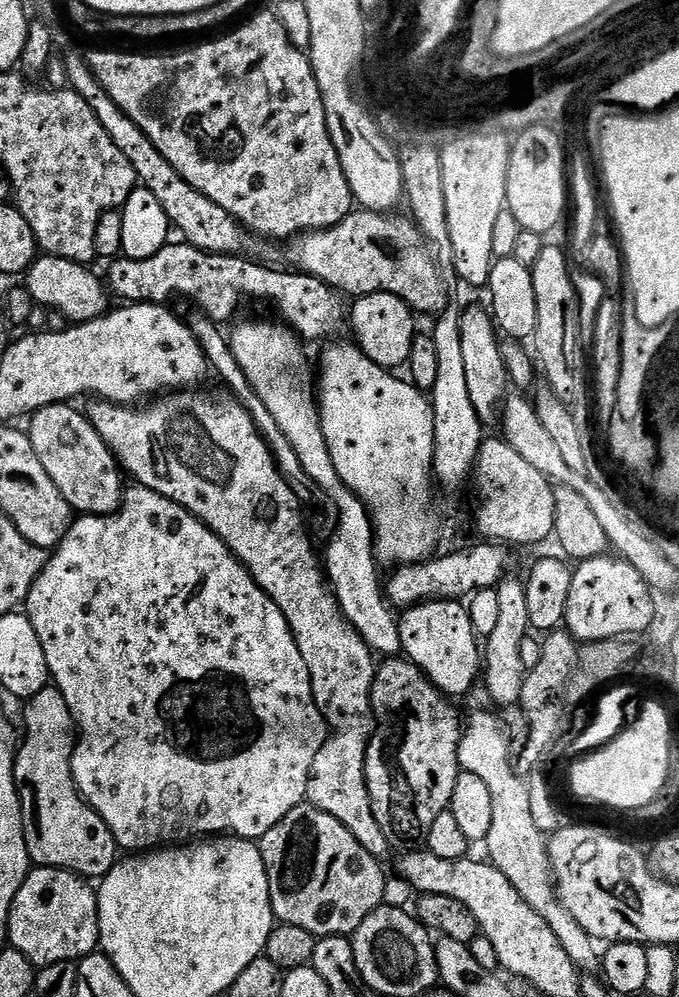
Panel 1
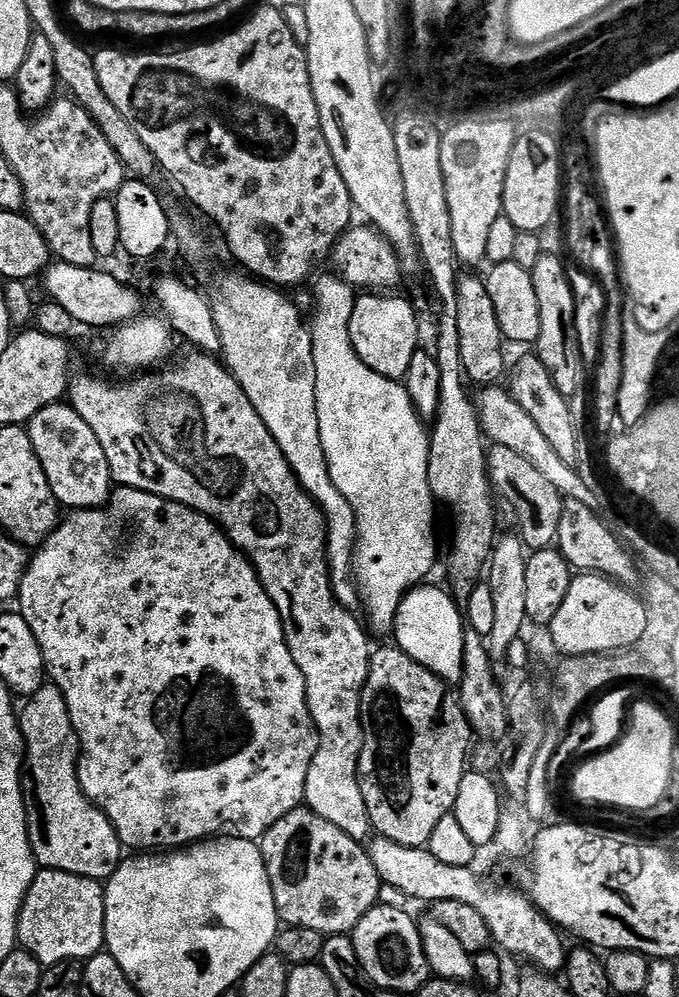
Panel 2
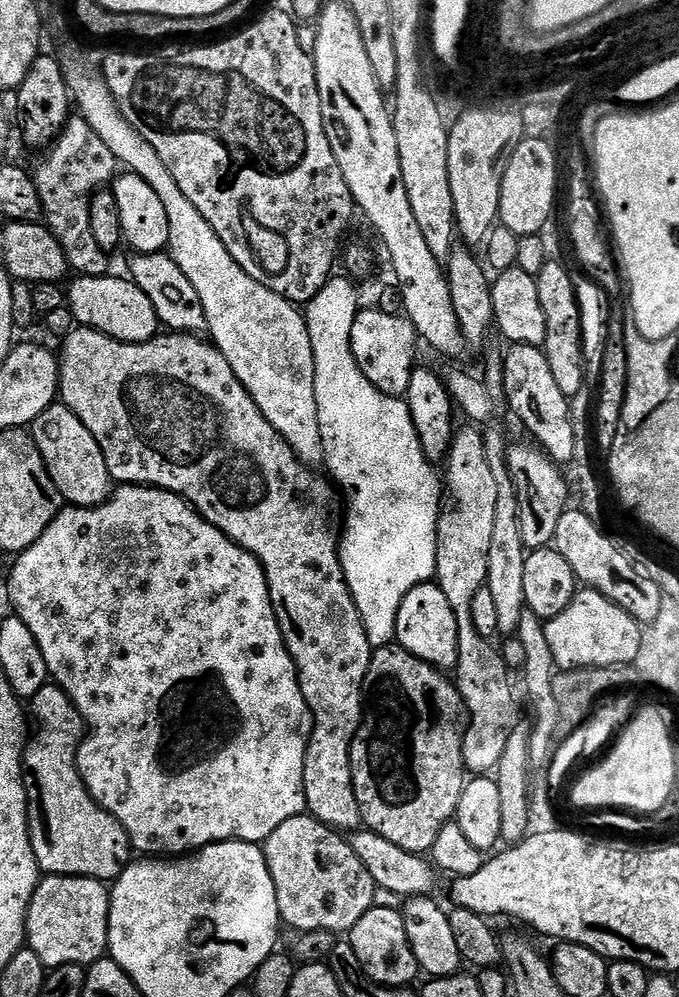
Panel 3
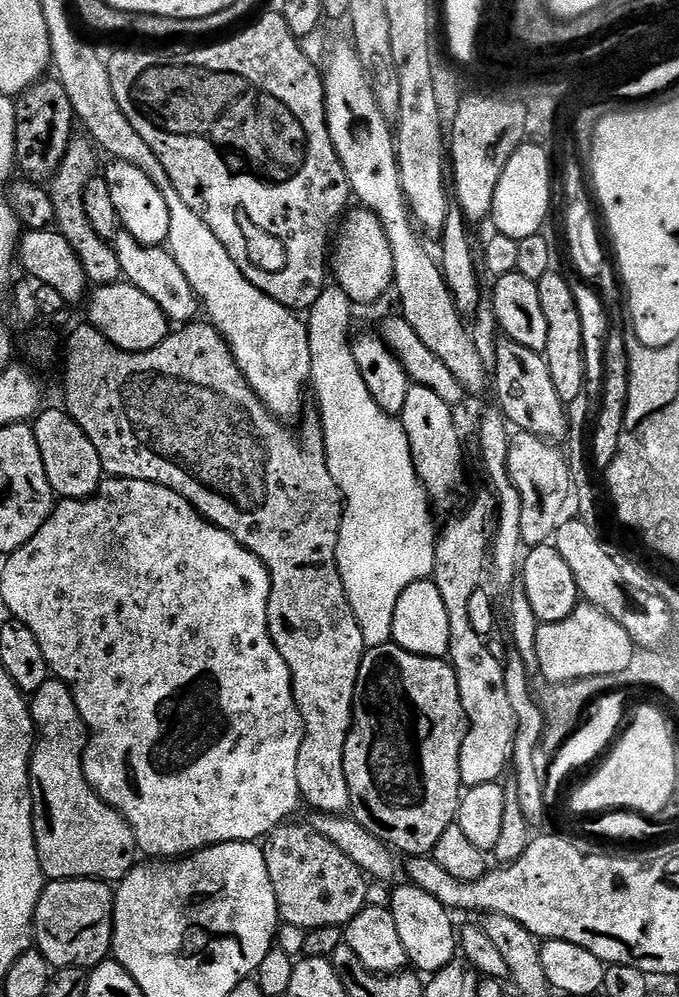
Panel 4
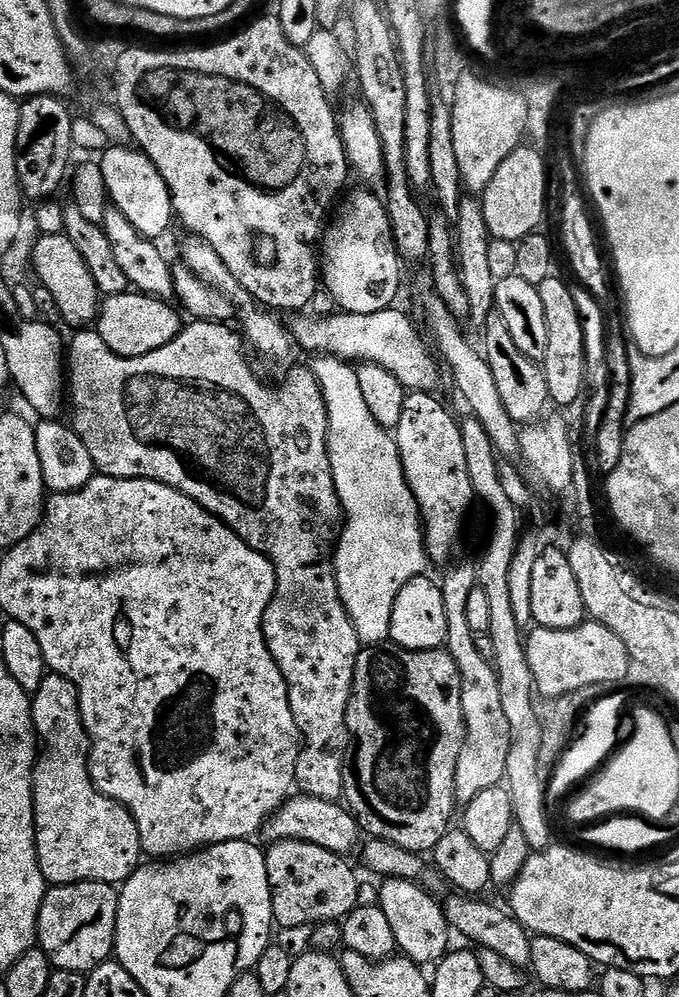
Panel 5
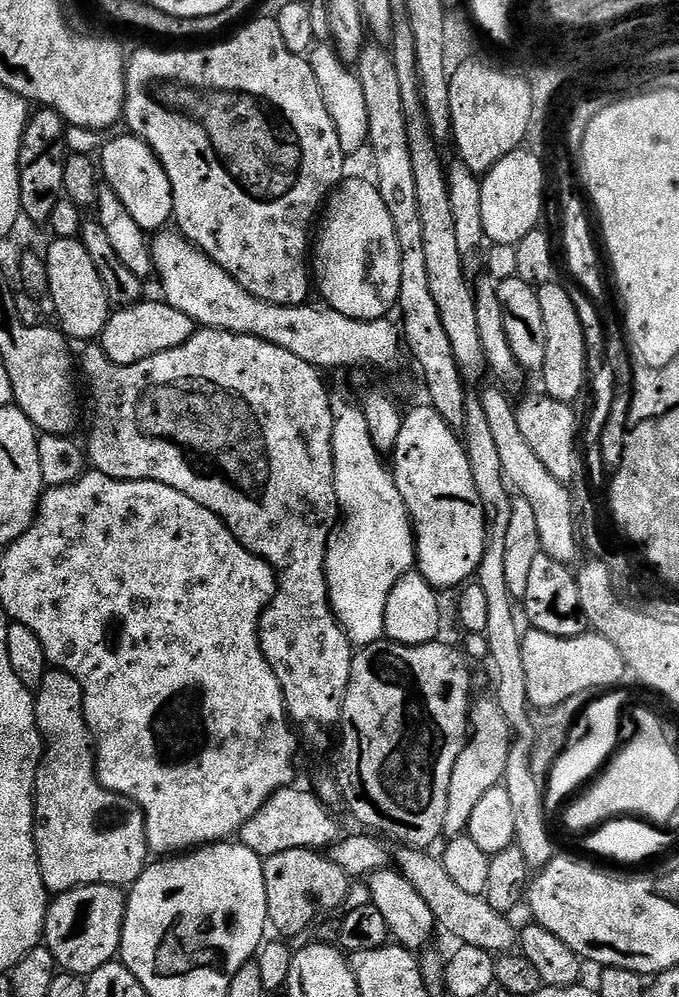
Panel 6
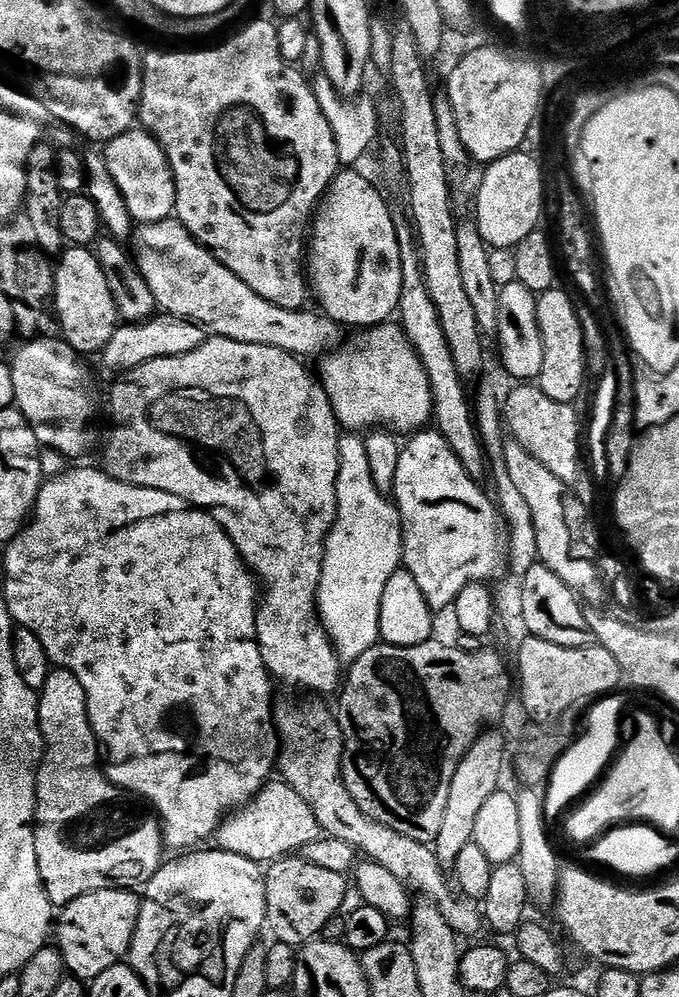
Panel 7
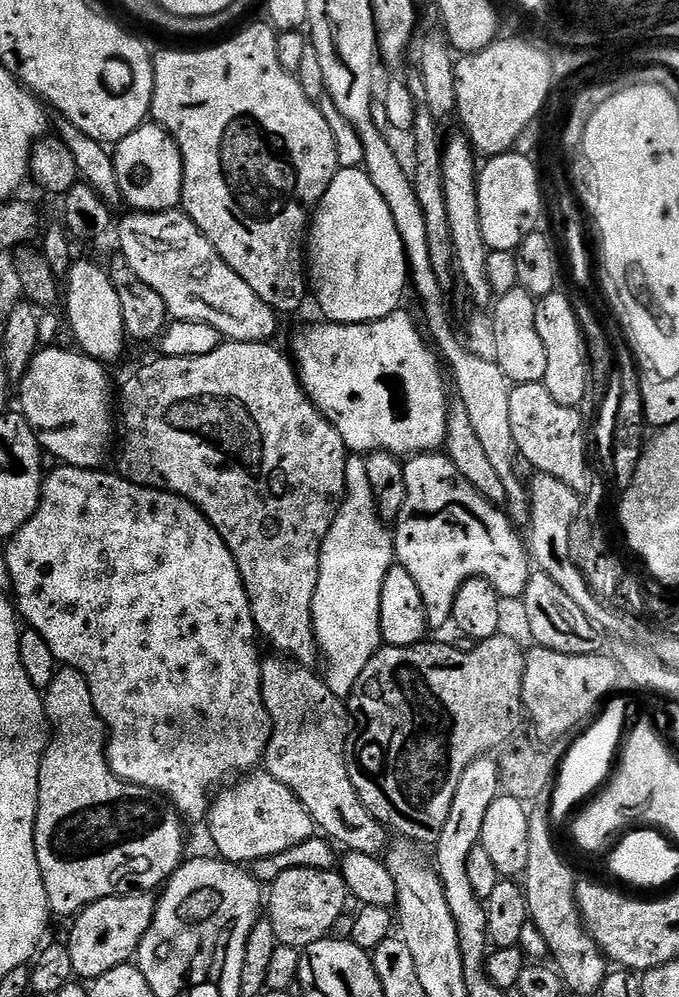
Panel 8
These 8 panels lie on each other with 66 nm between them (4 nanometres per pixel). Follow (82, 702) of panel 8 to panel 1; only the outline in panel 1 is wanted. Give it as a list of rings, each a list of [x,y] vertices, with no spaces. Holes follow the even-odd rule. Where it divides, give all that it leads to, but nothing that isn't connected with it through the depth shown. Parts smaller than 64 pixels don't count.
[[[54,686],[43,688],[38,694],[27,697],[24,708],[24,732],[22,728],[22,739],[18,744],[16,753],[16,789],[20,795],[20,805],[22,806],[22,818],[24,819],[24,837],[26,838],[26,846],[28,847],[28,859],[33,865],[42,868],[65,868],[67,872],[74,872],[77,876],[85,878],[102,878],[106,873],[115,866],[118,859],[118,849],[116,847],[116,839],[113,838],[111,830],[106,826],[103,818],[95,812],[88,804],[87,800],[80,795],[76,788],[76,779],[72,776],[72,755],[76,749],[76,741],[78,733],[76,731],[76,723],[70,714],[70,706],[66,706],[66,698],[62,698],[62,694]]]

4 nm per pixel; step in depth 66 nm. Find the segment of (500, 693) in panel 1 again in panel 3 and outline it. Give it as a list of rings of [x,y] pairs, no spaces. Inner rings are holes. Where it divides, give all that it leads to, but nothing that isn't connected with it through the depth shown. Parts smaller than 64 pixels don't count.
[[[492,427],[484,432],[484,449],[486,462],[490,462],[490,471],[494,473],[494,482],[498,482],[498,512],[494,514],[494,535],[490,541],[490,570],[486,587],[494,598],[498,614],[498,633],[512,634],[517,631],[519,618],[525,609],[526,589],[522,587],[522,578],[526,574],[526,549],[520,529],[520,503],[505,460],[504,432],[500,428],[490,428]]]

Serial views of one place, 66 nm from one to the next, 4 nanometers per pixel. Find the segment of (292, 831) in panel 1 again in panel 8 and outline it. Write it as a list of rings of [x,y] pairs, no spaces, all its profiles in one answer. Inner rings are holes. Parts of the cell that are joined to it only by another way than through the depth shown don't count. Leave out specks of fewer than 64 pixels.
[[[299,868],[298,870],[286,870],[284,874],[278,874],[278,878],[274,883],[267,885],[266,888],[266,919],[274,926],[274,934],[276,935],[277,945],[285,944],[291,948],[306,949],[309,948],[314,942],[325,939],[331,933],[334,922],[338,922],[340,916],[345,915],[346,900],[350,895],[343,875],[336,870],[306,870],[305,868]]]

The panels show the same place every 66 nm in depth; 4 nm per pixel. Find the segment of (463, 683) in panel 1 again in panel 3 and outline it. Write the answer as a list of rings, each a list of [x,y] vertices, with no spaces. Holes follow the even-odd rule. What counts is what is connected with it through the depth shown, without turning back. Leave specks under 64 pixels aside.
[[[419,584],[406,594],[406,598],[402,598],[395,643],[422,662],[441,670],[455,669],[458,662],[458,622],[454,618],[454,610],[450,610],[450,602],[446,602],[446,594],[442,594],[437,584]]]

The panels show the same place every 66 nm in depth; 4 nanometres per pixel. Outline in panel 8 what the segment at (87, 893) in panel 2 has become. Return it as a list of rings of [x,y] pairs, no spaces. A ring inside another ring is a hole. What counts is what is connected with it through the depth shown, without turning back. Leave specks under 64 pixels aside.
[[[133,890],[125,896],[102,898],[93,904],[85,904],[71,921],[66,943],[73,973],[81,981],[96,980],[106,970],[129,963],[140,949],[142,938],[150,928],[156,913],[157,897],[148,890]],[[81,976],[81,977],[80,977]]]

